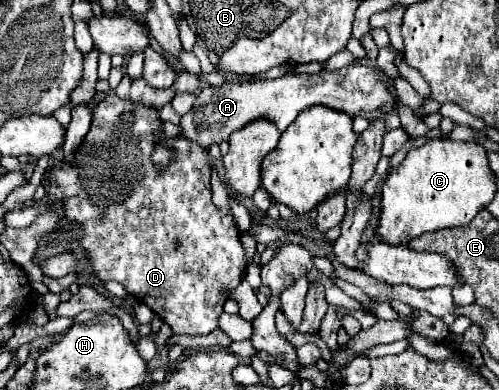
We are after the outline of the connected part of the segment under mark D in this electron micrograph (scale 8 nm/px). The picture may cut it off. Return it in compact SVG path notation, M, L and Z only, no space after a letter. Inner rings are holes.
M115 95L109 99L103 99L93 109L91 129L89 129L87 137L83 139L81 147L77 147L77 153L73 153L73 161L71 163L61 161L59 165L49 167L49 173L45 179L47 203L49 203L49 207L57 205L61 219L65 219L65 223L75 223L81 229L79 245L87 253L87 259L89 259L89 265L91 265L95 277L99 277L101 281L109 281L109 279L119 281L129 295L137 297L139 303L147 305L153 313L157 313L173 329L175 335L181 335L181 333L185 333L185 335L209 335L213 329L217 329L217 321L219 321L219 315L223 313L223 305L229 299L229 293L243 281L245 269L249 263L247 263L247 257L245 257L245 251L241 245L241 233L233 221L231 211L221 211L211 201L211 185L209 185L211 169L209 169L209 161L207 161L207 151L189 139L165 137L159 125L161 125L161 117L159 117L159 111L155 107L143 107L143 105L133 103L131 99L119 99ZM153 143L169 143L169 147L175 149L175 153L173 153L175 159L173 159L173 163L169 163L169 167L165 167L165 171L157 171L157 167L153 167L153 161L149 159L149 155L153 153Z

